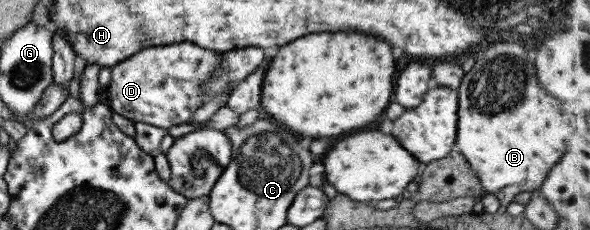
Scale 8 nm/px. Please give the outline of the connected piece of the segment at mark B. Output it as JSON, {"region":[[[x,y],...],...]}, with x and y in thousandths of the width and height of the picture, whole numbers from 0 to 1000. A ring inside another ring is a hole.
{"region":[[[864,183],[829,187],[814,217],[810,252],[814,252],[814,261],[808,261],[803,278],[803,296],[786,330],[786,348],[781,348],[781,370],[776,383],[778,439],[775,491],[778,509],[773,626],[797,730],[808,757],[808,778],[815,791],[822,839],[841,848],[851,887],[861,896],[875,843],[914,822],[922,783],[925,783],[932,735],[956,678],[956,665],[963,657],[968,626],[956,626],[956,609],[953,609],[953,574],[949,574],[949,530],[953,530],[949,452],[946,452],[942,426],[936,426],[936,417],[912,365],[912,348],[908,348],[908,304],[905,304],[907,278],[903,265],[895,261],[895,226],[892,226],[888,200],[881,200],[881,191],[875,187],[864,191]]]}

